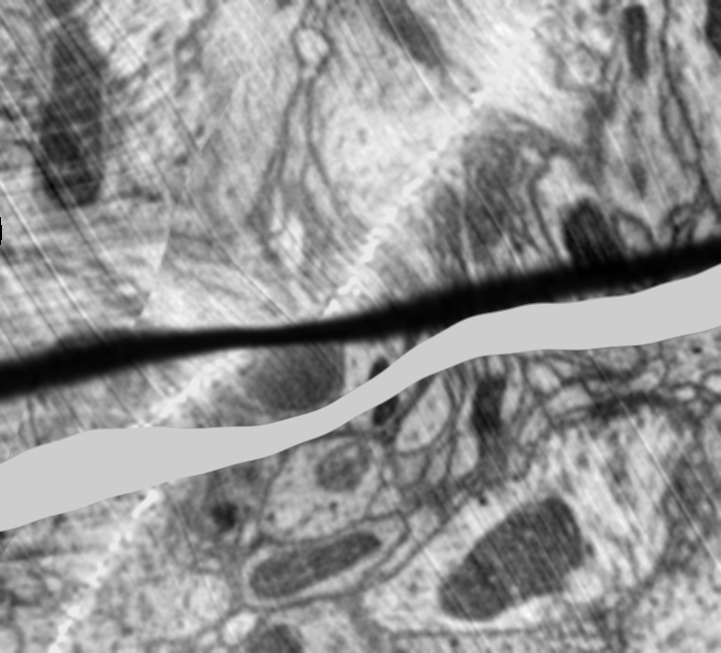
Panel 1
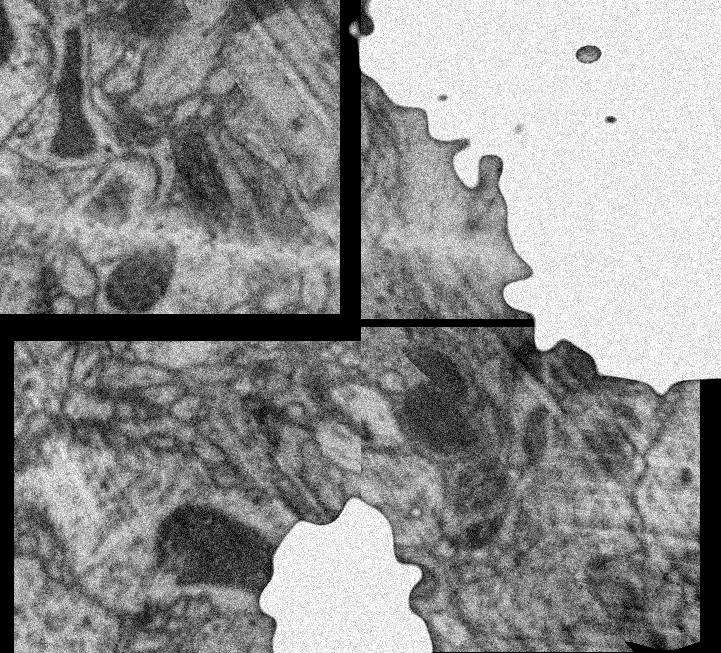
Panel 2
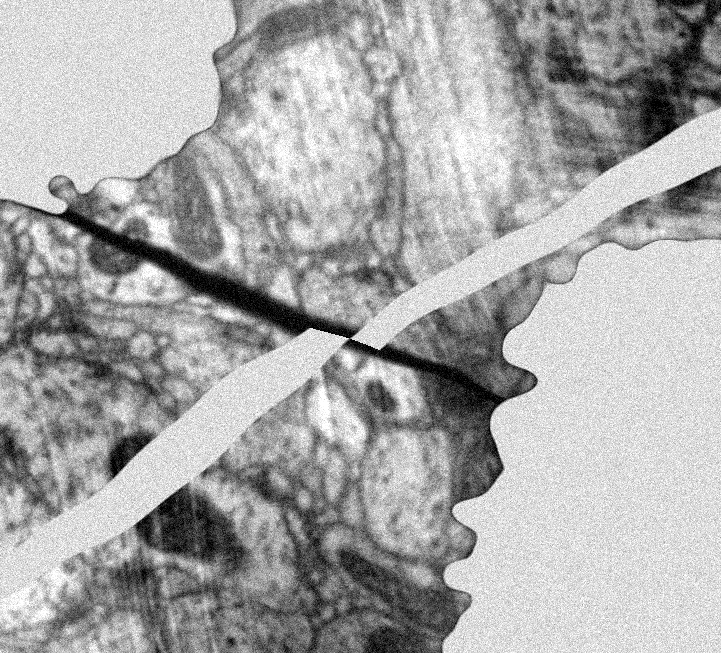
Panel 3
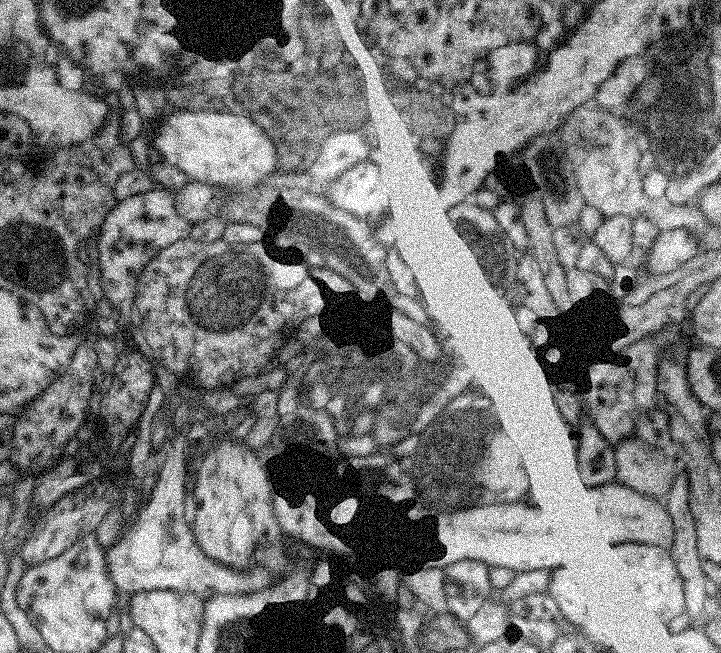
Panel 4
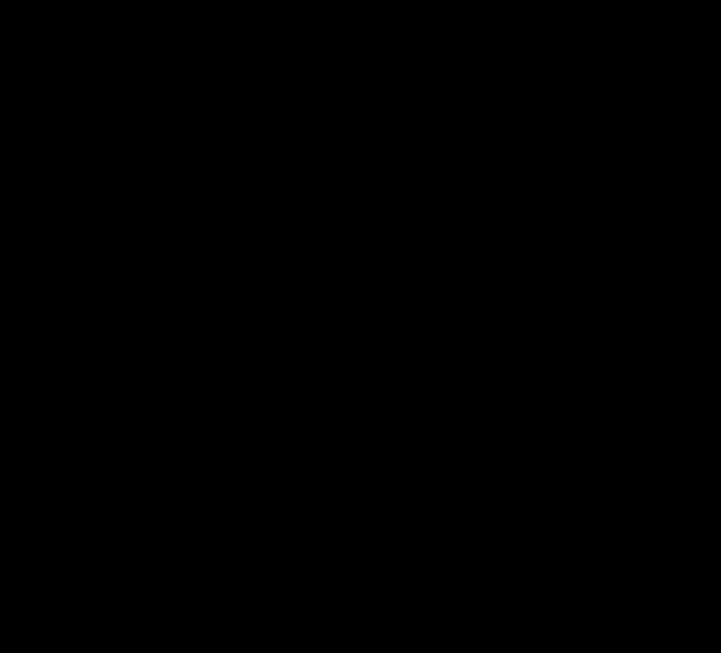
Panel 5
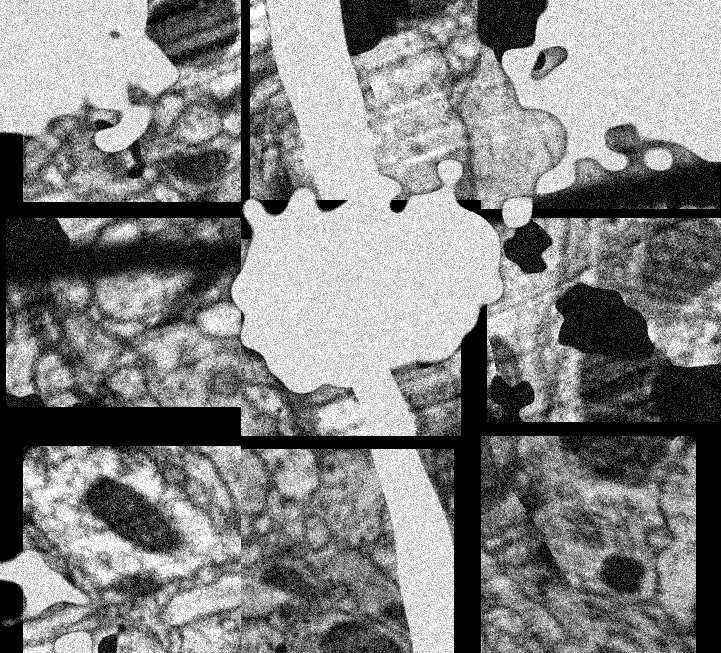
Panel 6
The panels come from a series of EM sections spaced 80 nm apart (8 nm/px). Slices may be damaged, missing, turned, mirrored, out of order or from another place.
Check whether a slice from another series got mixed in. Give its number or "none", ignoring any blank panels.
4

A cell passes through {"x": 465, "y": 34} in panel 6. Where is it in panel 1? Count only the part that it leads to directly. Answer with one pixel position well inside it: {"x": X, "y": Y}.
{"x": 310, "y": 46}

